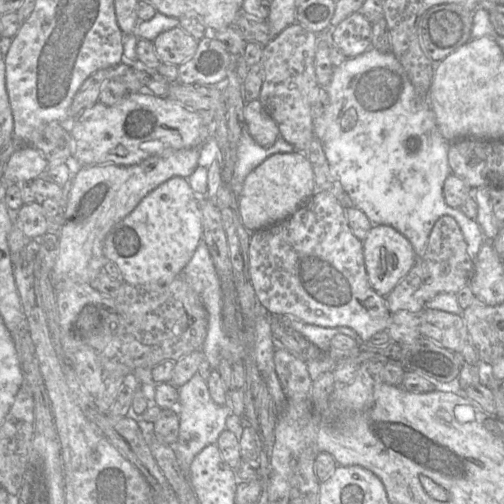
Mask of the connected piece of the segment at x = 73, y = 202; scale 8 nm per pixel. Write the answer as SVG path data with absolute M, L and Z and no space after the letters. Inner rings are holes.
M201 146L166 150L162 154L156 154L130 166L118 166L115 164L80 166L73 178L64 210L64 222L58 232L58 254L52 269L54 288L61 281L92 283L99 273L103 271L106 261L103 254L104 240L112 227L132 212L139 202L160 184L174 176L189 177L198 167L200 149Z

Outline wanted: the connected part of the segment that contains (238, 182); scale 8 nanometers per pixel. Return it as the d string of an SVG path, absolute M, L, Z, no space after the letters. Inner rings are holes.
M244 121L244 129L237 146L237 160L233 175L233 191L238 199L243 190L244 180L252 170L275 153L293 151L296 151L294 146L282 137L279 137L270 147L258 145L249 134Z

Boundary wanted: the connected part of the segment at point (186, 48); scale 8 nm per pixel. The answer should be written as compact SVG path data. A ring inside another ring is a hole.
M178 26L160 33L152 42L162 63L179 66L195 54L198 41Z

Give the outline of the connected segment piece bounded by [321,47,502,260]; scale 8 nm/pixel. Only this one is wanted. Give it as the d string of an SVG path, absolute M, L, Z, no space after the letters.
M370 47L367 51L358 56L347 58L344 62L342 62L342 64L334 67L332 79L329 85L325 88L329 95L329 108L326 116L326 133L321 143L332 173L338 177L339 181L342 184L342 187L348 193L353 206L362 210L373 225L389 225L398 230L410 241L417 257L425 253L429 235L435 222L441 216L451 216L456 220L461 229L463 237L467 243L467 251L469 256L475 260L484 241L493 240L498 234L502 223L500 223L496 219L493 212L493 204L489 192L484 187L472 188L472 196L478 206L476 220L468 218L459 208L452 208L448 206L445 202L443 196L443 186L447 176L452 173L448 163L448 149L450 142L448 142L442 136L438 129L435 121L434 112L429 103L429 99L421 98L418 96L404 68L402 67L396 56L392 53L392 51L383 53L374 49L373 47Z

